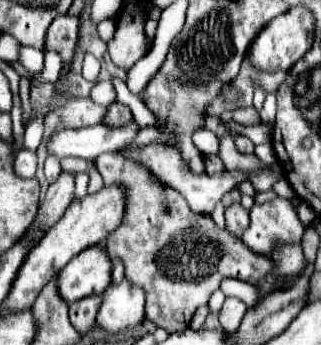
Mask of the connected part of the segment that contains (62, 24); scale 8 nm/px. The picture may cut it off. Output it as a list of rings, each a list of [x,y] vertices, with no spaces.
[[[58,16],[46,34],[46,50],[58,52],[62,60],[70,60],[74,56],[74,48],[78,42],[78,26],[80,20],[76,16]]]

